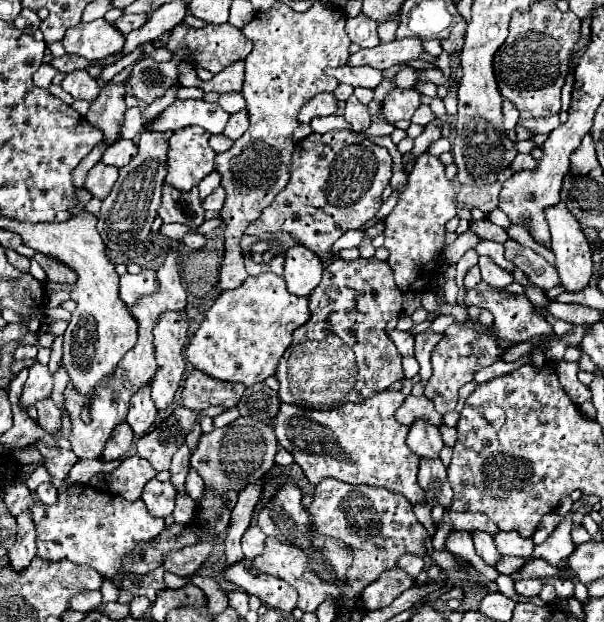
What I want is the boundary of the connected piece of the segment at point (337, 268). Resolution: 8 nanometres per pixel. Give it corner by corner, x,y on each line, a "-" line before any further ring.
377,258
359,260
333,260
323,270
321,284
309,296
311,318
293,332
293,342
307,342
307,338
327,338
327,334
339,334
351,350
355,350
355,362
359,362
359,378
347,394
347,402
363,402
389,384
403,380
401,354
387,338
385,326
391,318
401,314
401,290
397,288
387,262

